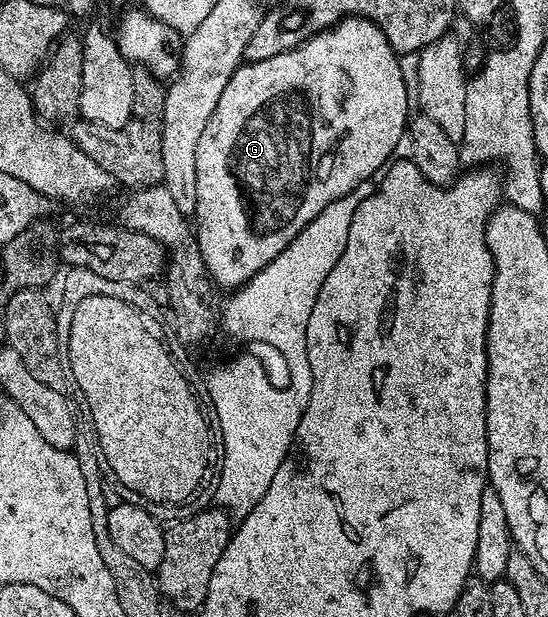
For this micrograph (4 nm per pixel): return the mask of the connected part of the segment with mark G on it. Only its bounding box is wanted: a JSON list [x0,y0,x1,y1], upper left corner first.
[193,17,412,287]

